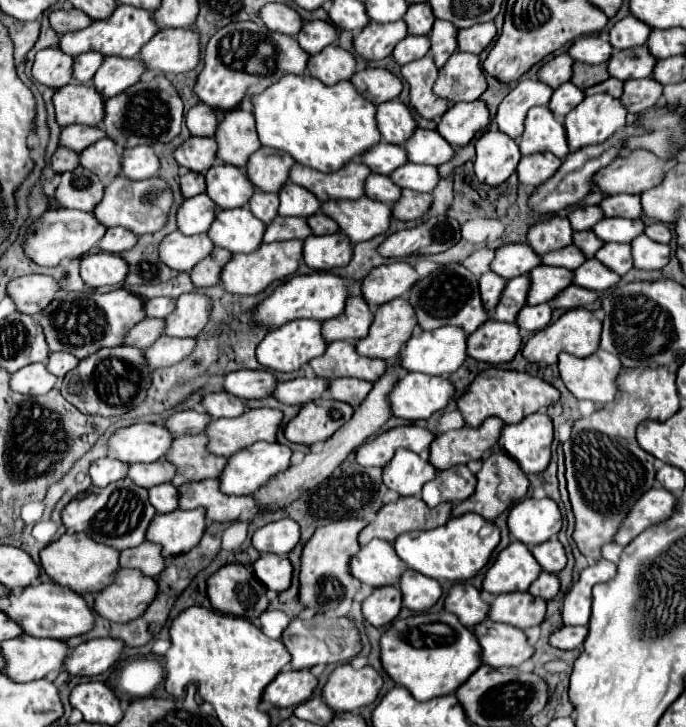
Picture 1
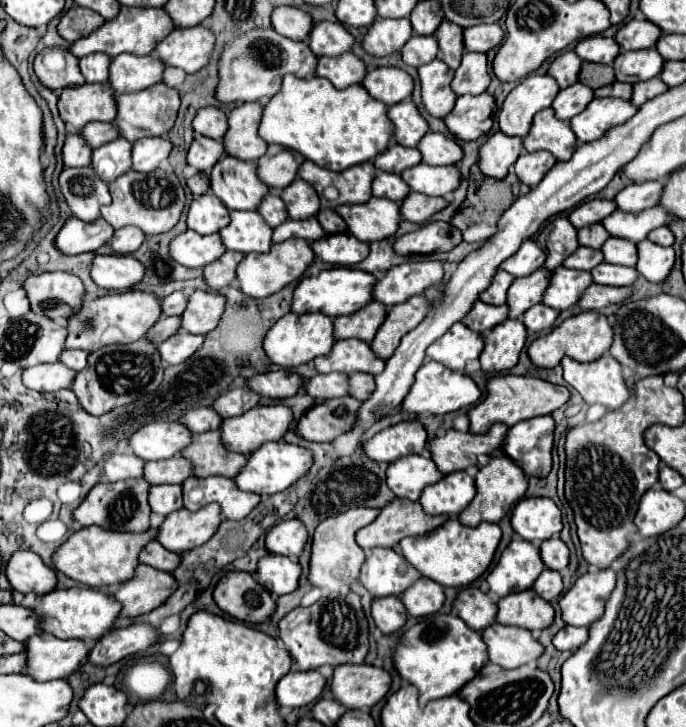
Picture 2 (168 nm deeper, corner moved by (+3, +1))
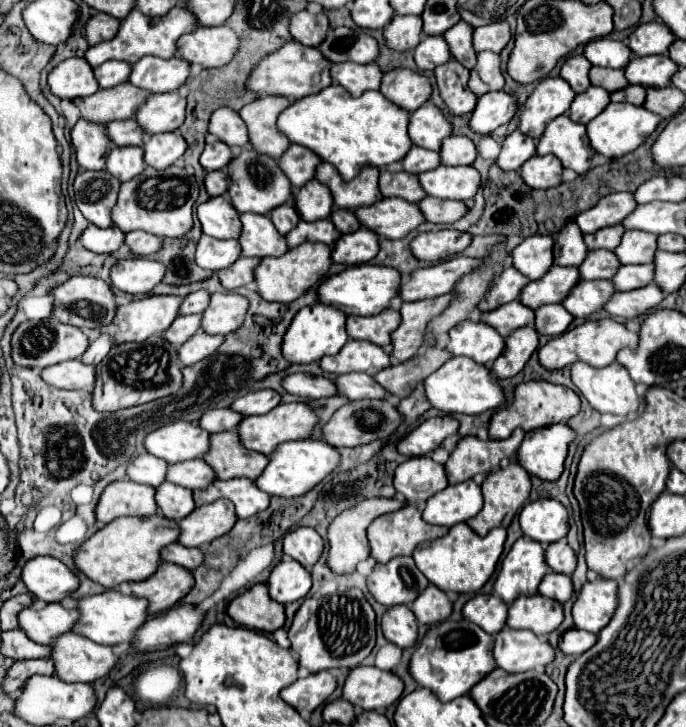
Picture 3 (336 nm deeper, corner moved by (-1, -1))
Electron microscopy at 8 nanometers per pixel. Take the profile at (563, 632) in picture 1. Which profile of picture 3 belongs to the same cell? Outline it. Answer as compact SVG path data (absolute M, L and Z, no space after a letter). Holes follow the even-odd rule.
M570 628L568 632L564 632L560 636L560 644L558 648L564 652L564 654L572 654L572 656L580 656L582 652L586 652L588 648L592 648L596 644L596 634L592 632L584 632L584 630L576 630L576 628Z

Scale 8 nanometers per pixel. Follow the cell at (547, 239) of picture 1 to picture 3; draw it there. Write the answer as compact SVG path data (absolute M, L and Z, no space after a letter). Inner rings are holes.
M574 220L566 222L564 228L554 236L554 264L580 266L586 254L588 250L582 240L580 228L574 224Z

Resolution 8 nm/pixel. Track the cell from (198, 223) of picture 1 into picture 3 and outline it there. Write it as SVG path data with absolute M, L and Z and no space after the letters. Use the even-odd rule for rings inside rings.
M216 196L198 206L198 220L202 224L202 232L212 238L238 238L242 224L238 220L238 212L228 204L228 196Z

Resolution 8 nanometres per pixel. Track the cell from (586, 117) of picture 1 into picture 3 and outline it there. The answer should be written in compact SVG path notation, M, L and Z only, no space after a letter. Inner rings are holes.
M610 102L598 116L596 120L592 120L586 130L588 130L588 138L590 138L590 146L606 156L606 158L620 158L628 152L634 152L648 134L654 132L654 128L658 126L660 122L660 116L656 116L654 112L642 108L642 106L634 106L634 104L628 104L628 102L620 102L620 104L614 104Z

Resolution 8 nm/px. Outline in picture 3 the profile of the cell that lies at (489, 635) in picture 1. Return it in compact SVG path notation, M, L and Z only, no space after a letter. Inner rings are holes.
M504 626L494 638L494 660L496 660L498 668L502 668L502 670L526 672L526 670L534 670L534 668L550 664L554 660L554 648L530 630L512 630L512 628Z

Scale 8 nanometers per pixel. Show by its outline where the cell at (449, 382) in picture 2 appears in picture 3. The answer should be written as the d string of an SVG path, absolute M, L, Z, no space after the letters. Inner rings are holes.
M464 356L450 358L448 362L444 362L436 372L432 372L424 380L424 386L426 398L432 408L438 408L446 414L482 414L486 410L496 410L504 404L504 394L490 376L490 370Z

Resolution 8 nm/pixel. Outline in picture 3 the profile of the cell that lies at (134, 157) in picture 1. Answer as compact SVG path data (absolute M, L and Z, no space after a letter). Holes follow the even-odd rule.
M180 132L156 134L150 136L144 144L144 162L156 170L164 170L172 166L186 150L186 142Z

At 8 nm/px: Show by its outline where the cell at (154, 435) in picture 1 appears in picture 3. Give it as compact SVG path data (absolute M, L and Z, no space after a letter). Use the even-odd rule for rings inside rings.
M178 420L150 432L144 440L144 448L152 456L158 456L168 464L176 464L202 458L210 448L208 438L210 434L204 432L200 426Z

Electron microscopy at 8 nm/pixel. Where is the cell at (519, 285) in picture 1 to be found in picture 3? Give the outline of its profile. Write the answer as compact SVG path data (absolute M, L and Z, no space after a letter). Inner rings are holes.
M552 264L550 270L542 278L532 280L524 286L524 290L520 294L520 302L532 310L536 310L544 304L562 302L562 298L572 290L572 286L578 280L580 280L578 268Z

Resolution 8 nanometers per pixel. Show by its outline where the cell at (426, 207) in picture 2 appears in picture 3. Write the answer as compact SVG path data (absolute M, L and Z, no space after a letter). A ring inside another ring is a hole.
M426 196L418 204L418 208L424 214L424 220L434 222L434 224L452 224L458 218L462 218L466 214L466 210L468 210L464 202L440 200L440 198L432 198L432 196Z

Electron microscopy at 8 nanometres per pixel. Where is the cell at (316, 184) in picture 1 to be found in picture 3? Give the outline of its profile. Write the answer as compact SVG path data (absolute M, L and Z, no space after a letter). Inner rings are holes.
M322 162L316 168L314 178L330 188L334 204L338 208L354 210L354 208L360 208L360 206L372 206L374 202L378 202L382 198L382 194L378 190L378 174L380 174L378 168L366 166L366 168L360 170L360 174L356 178L346 182L332 168L332 164Z

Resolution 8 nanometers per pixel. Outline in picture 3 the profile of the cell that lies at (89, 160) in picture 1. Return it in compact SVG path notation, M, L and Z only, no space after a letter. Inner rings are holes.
M140 146L112 148L112 152L106 158L106 170L112 176L116 176L120 182L126 182L146 168L142 154L144 154L144 150Z

